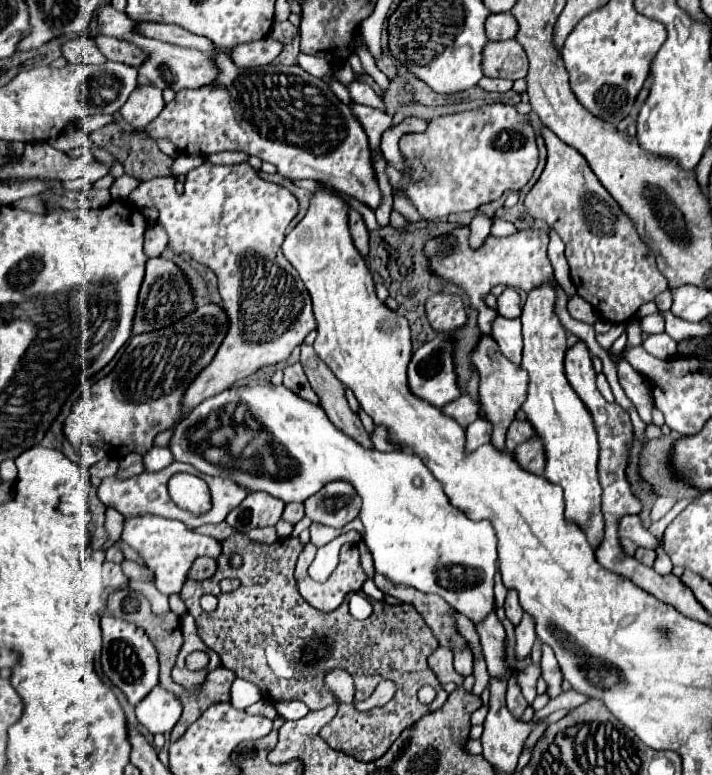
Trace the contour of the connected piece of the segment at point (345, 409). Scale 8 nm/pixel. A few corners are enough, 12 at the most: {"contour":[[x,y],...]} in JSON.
{"contour":[[302,345],[300,363],[338,429],[358,443],[372,441],[348,407],[344,385]]}

